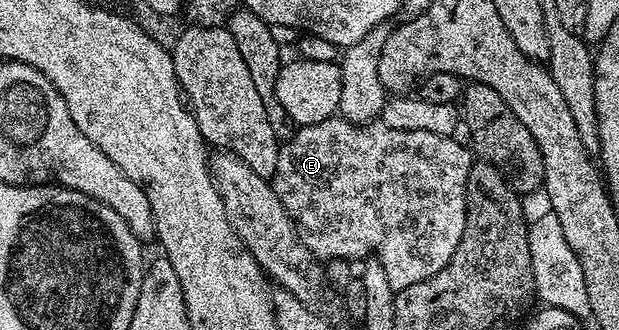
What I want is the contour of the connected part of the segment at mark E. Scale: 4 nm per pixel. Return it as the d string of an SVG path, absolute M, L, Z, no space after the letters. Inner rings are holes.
M335 115L324 119L322 123L312 123L295 128L294 132L279 144L272 186L280 203L283 204L284 211L290 217L299 240L314 258L321 259L323 262L354 263L357 262L357 257L366 259L371 255L377 255L384 267L384 275L388 275L388 283L397 291L404 287L412 287L412 283L420 283L436 275L436 271L440 271L448 263L448 259L452 259L456 251L456 243L460 243L460 235L464 235L466 184L468 183L468 171L472 171L475 160L475 154L467 146L456 143L456 139L451 137L432 135L432 131L396 131L381 123L353 125L351 121Z

